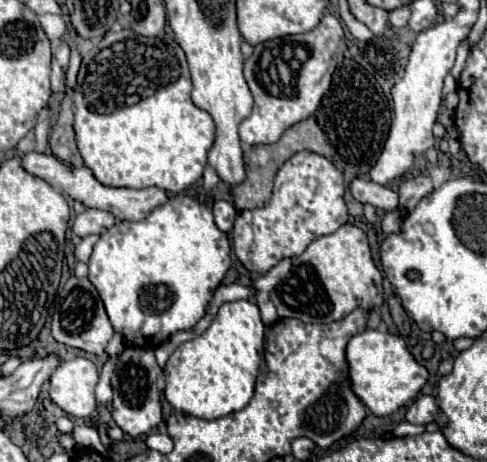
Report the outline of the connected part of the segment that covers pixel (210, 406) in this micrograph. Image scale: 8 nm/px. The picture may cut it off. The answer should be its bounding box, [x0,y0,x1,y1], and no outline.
[165,300,265,420]

